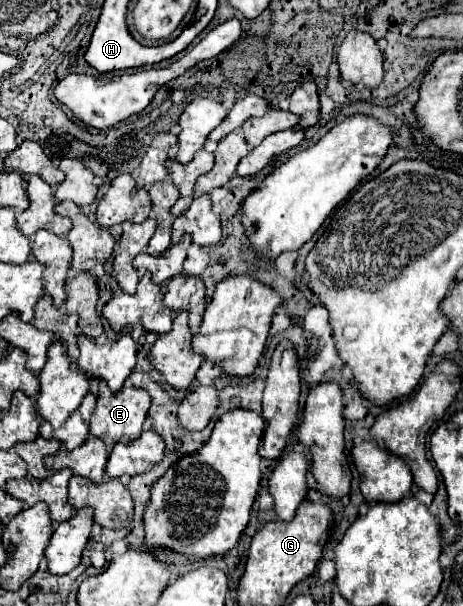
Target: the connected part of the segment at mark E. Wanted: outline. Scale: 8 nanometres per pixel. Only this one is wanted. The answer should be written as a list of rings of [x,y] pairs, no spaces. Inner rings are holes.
[[[99,382],[99,398],[97,398],[95,414],[91,416],[89,432],[95,438],[105,440],[111,446],[117,442],[129,442],[131,438],[139,438],[139,434],[143,430],[145,416],[149,412],[149,404],[151,404],[151,398],[145,388],[123,386],[121,390],[113,392],[113,390],[109,390],[109,386],[105,382]]]

